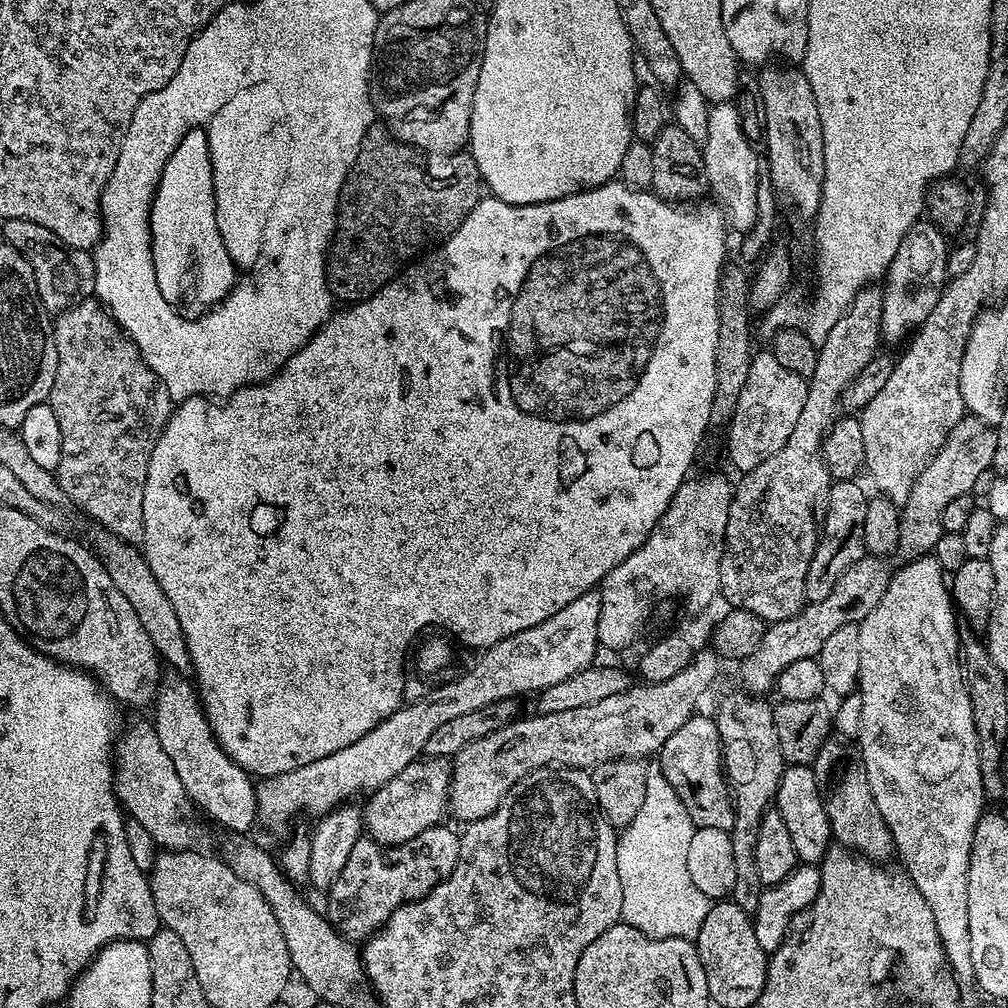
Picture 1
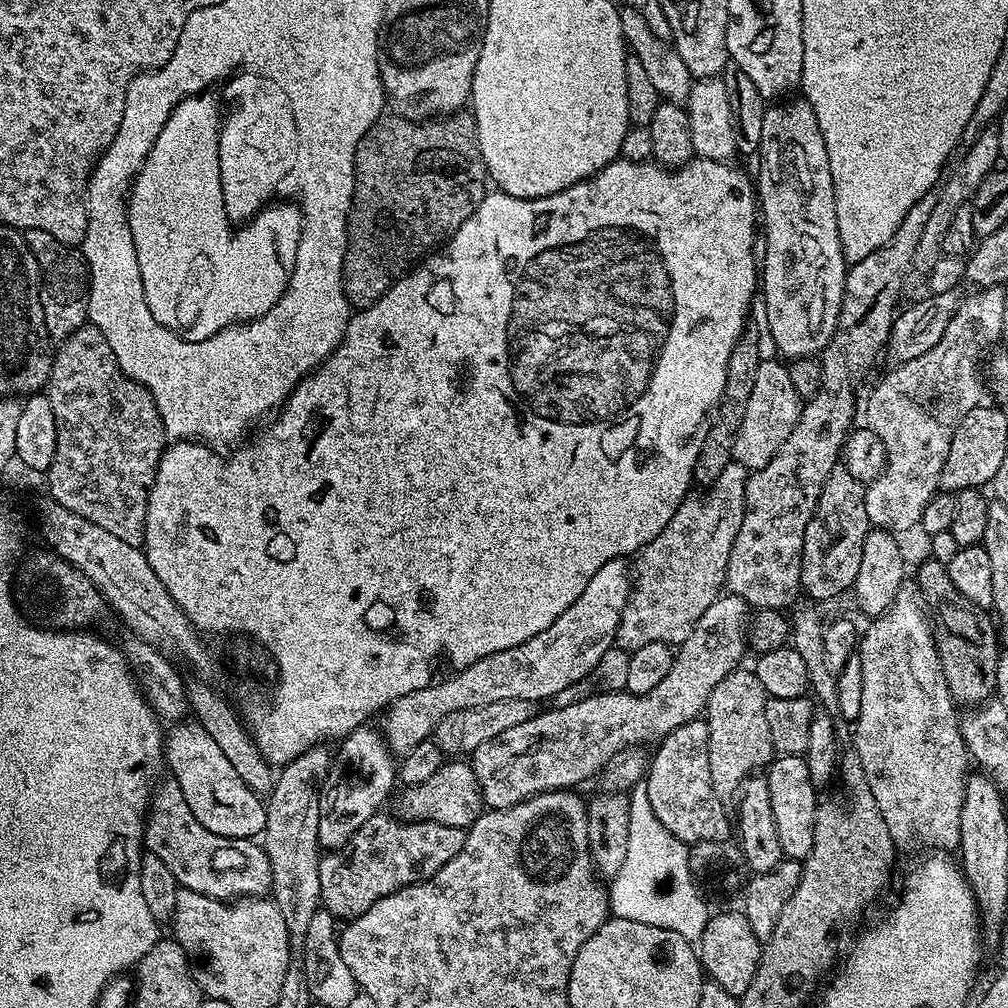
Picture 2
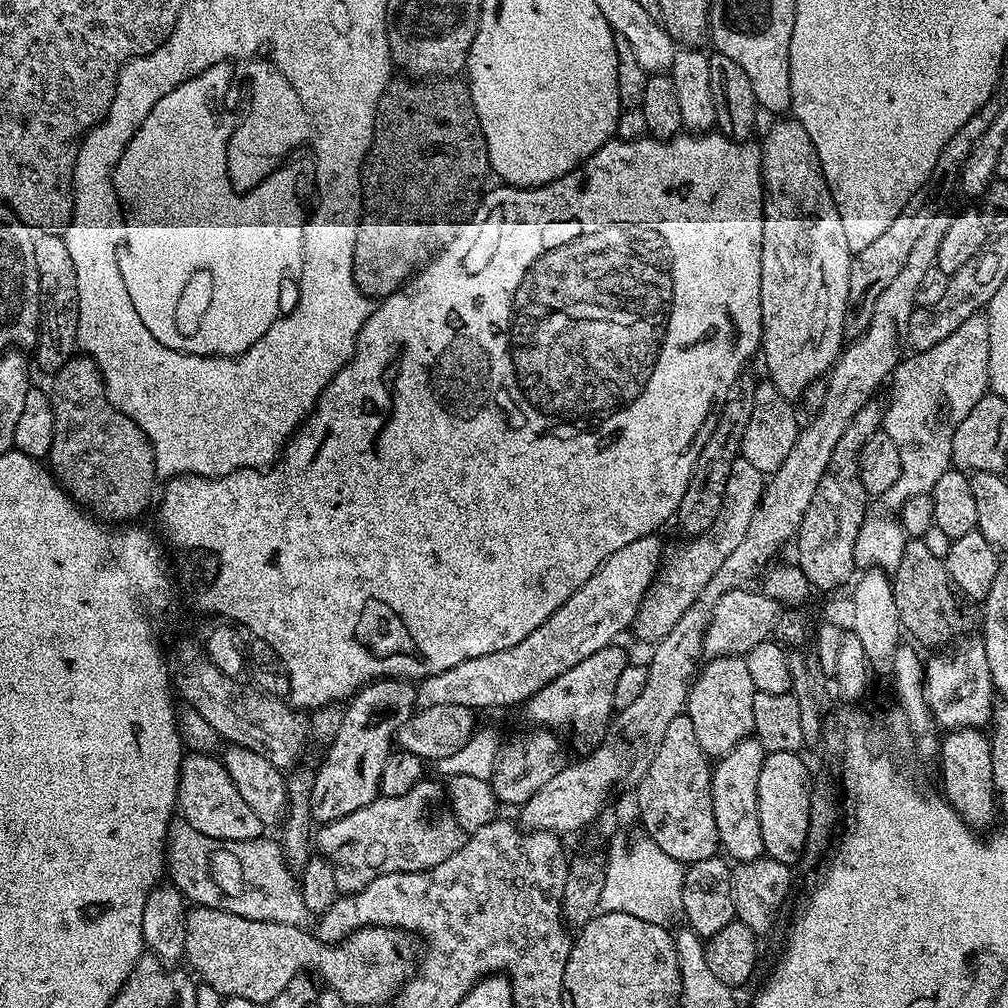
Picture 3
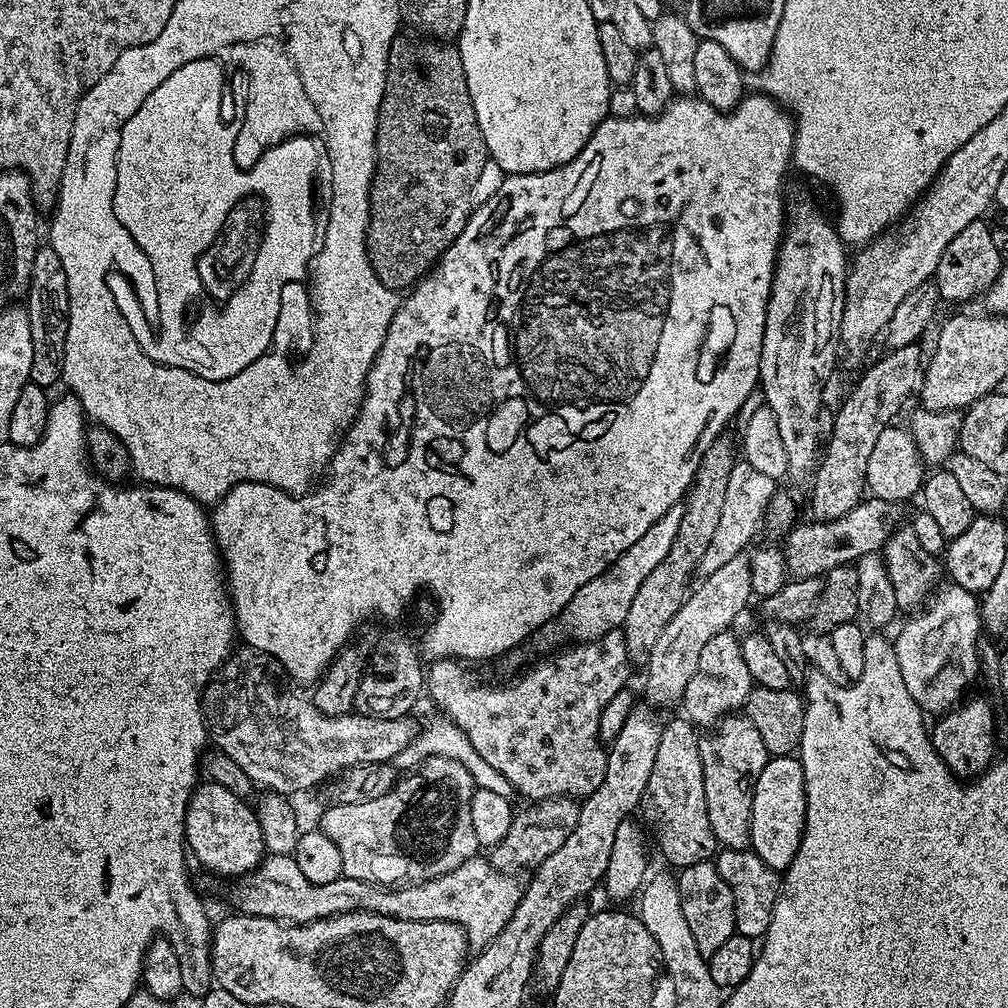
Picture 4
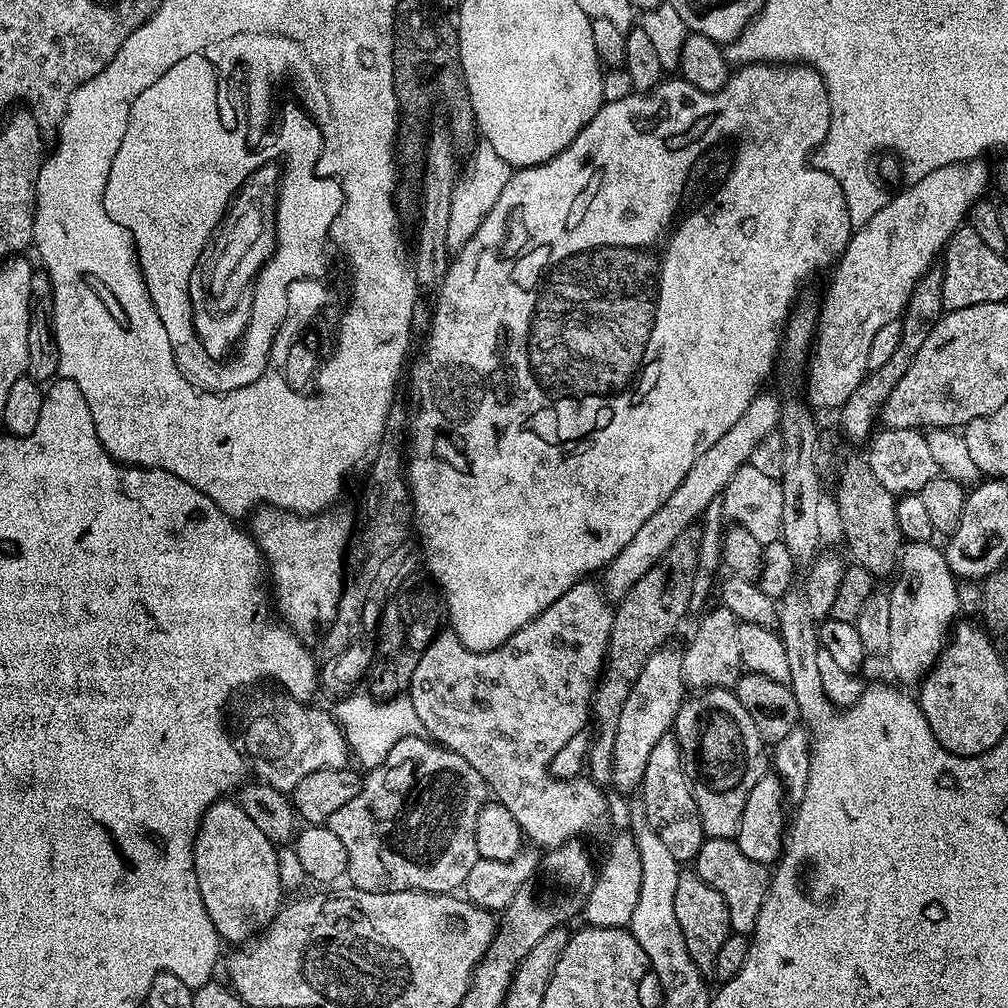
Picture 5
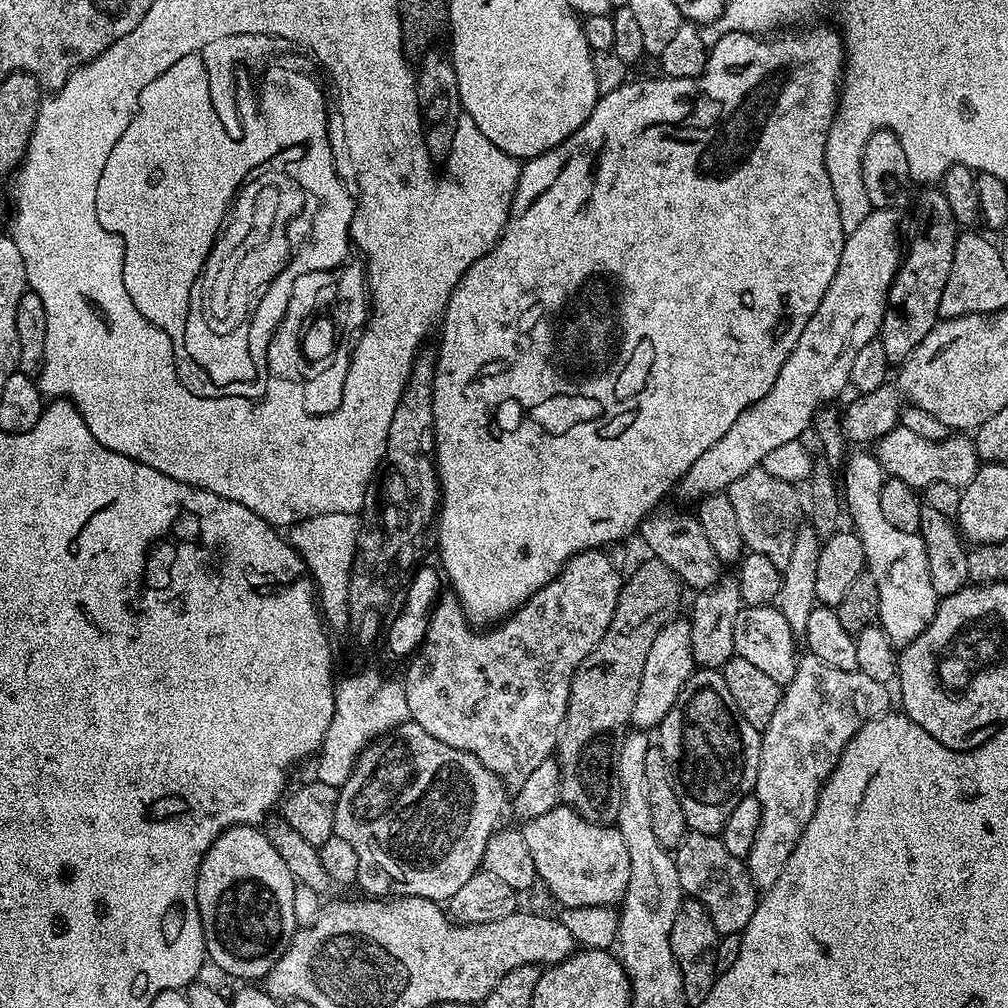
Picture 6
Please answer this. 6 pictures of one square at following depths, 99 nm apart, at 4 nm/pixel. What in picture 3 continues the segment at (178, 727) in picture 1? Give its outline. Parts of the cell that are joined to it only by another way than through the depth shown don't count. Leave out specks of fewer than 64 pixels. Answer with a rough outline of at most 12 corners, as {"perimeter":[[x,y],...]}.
{"perimeter":[[188,752],[178,812],[215,840],[247,840],[250,806],[223,759]]}

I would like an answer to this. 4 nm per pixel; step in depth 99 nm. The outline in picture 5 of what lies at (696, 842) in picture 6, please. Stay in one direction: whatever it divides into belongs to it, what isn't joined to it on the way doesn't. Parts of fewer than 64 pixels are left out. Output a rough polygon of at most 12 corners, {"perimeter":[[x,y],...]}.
{"perimeter":[[708,838],[694,871],[725,900],[731,931],[751,934],[769,869],[735,839]]}

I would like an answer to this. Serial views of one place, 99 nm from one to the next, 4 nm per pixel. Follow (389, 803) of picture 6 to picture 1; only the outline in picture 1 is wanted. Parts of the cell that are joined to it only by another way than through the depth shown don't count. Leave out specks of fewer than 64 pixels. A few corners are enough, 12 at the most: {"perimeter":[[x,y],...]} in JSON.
{"perimeter":[[460,836],[354,842],[326,916],[363,942],[454,870]]}

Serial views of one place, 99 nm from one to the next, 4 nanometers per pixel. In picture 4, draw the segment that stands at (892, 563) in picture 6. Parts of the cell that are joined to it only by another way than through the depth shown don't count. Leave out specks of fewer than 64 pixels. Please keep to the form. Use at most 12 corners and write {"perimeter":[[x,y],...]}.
{"perimeter":[[951,582],[894,636],[924,714],[980,672],[980,600]]}

